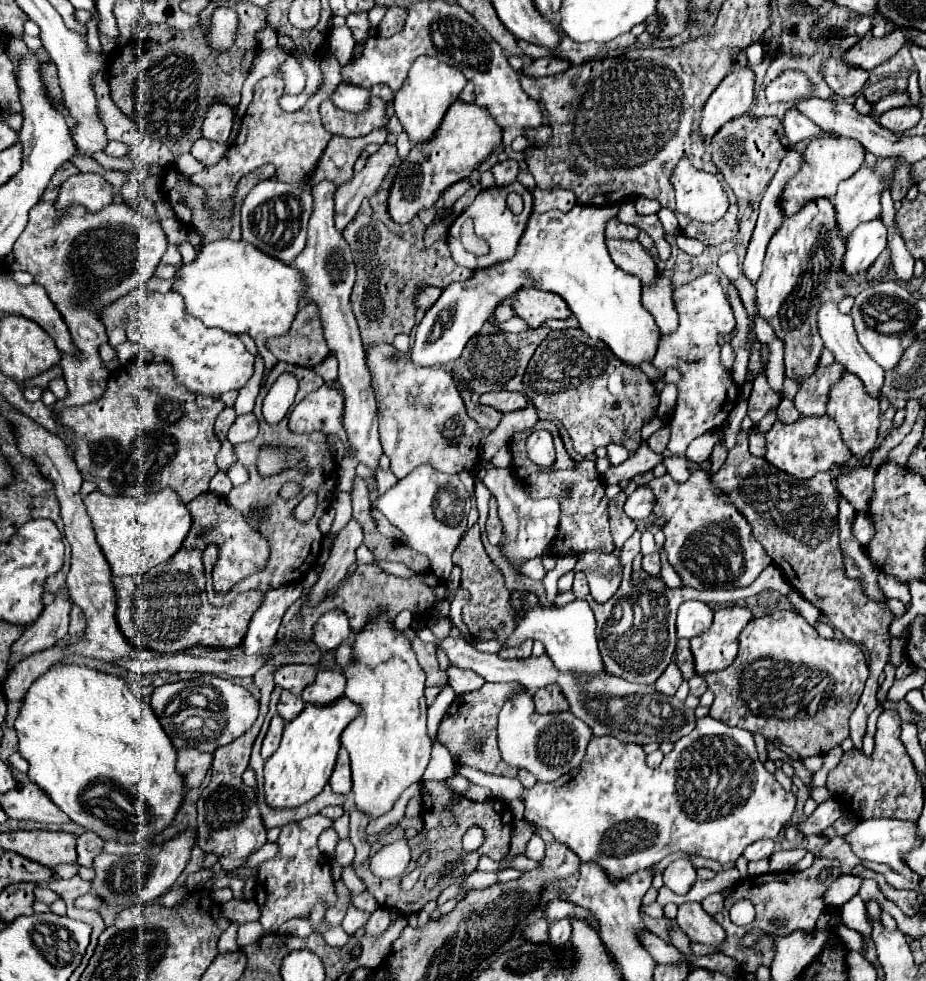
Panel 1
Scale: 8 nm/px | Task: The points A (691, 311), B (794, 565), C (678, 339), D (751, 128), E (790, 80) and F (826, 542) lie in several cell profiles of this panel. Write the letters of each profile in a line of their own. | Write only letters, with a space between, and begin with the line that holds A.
A C
B F
D
E

